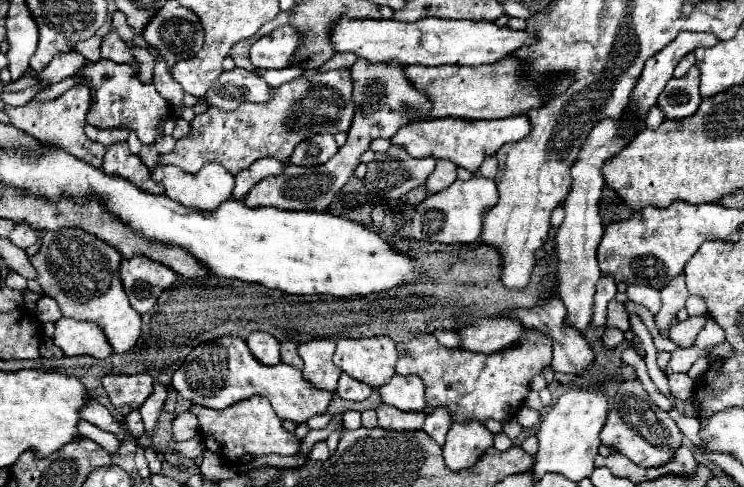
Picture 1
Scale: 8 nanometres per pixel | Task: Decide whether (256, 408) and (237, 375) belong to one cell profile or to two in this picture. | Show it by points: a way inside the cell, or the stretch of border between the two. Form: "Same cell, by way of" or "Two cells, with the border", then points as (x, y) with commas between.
Two cells, with the border (191, 405), (222, 411), (240, 400), (256, 395), (263, 397), (263, 399), (268, 399), (275, 415), (278, 415), (283, 421)

